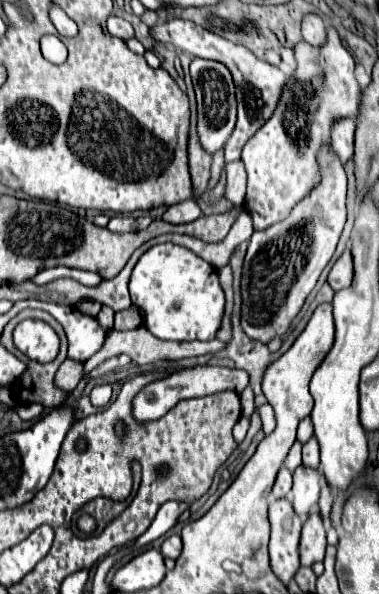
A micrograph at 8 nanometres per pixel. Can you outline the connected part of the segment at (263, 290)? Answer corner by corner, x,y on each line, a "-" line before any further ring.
322,148
320,150
320,166
322,166
322,182
310,192
308,198
304,198
286,220
280,224
274,224
266,230
254,232
246,250
244,266
242,266
242,310
240,310
240,324
248,338
268,342
274,336
282,336
294,316
300,312
306,296
316,286
316,280
324,266
330,262
336,244
340,240
340,234
346,224
346,174
344,168
336,156
336,152

